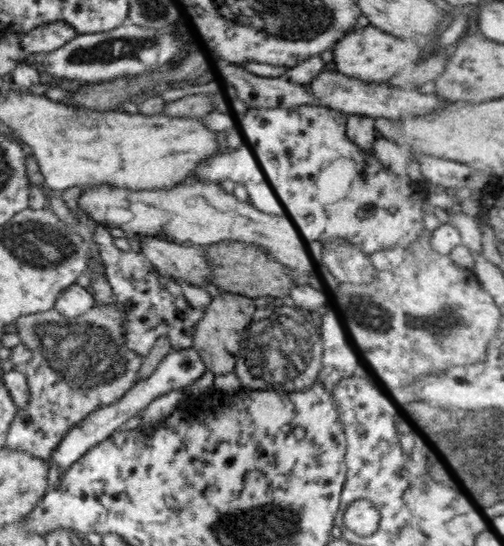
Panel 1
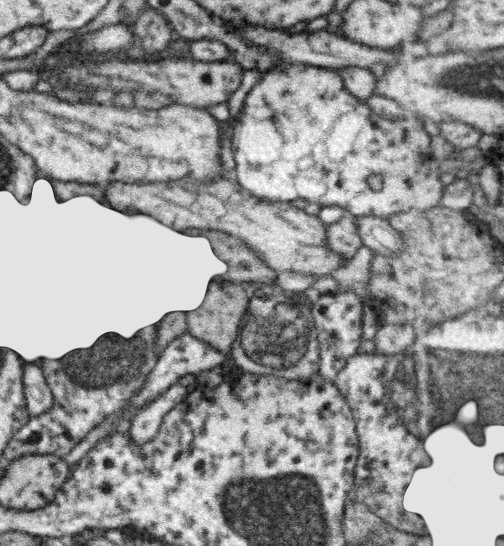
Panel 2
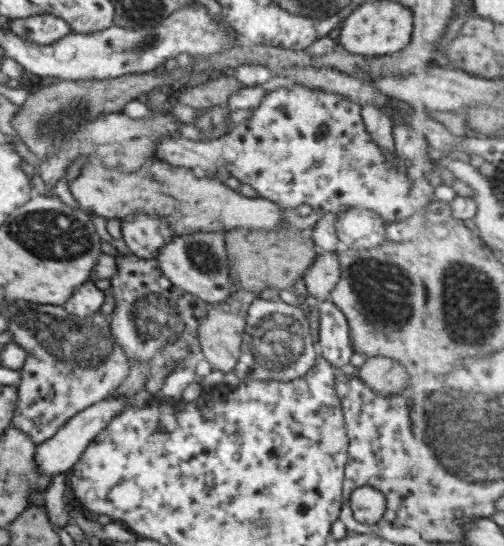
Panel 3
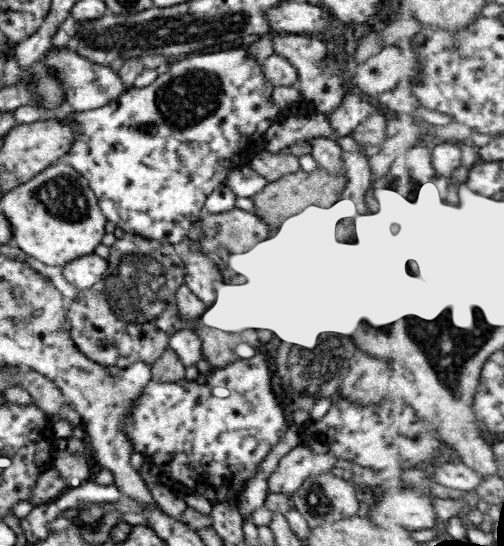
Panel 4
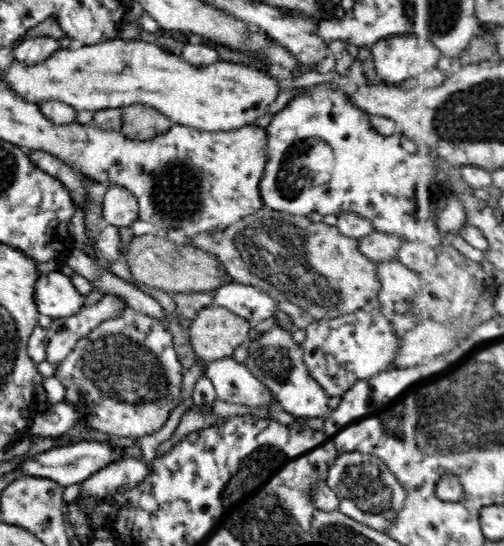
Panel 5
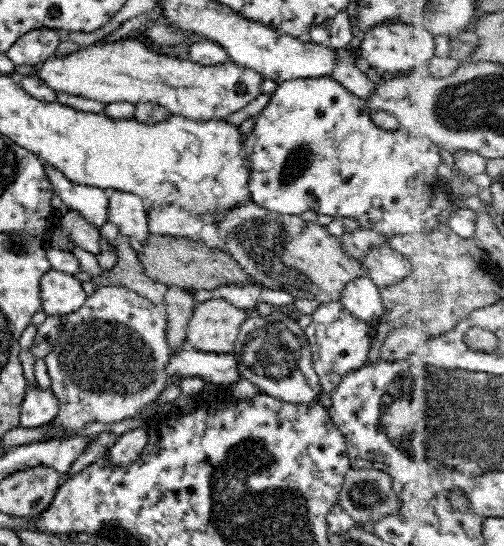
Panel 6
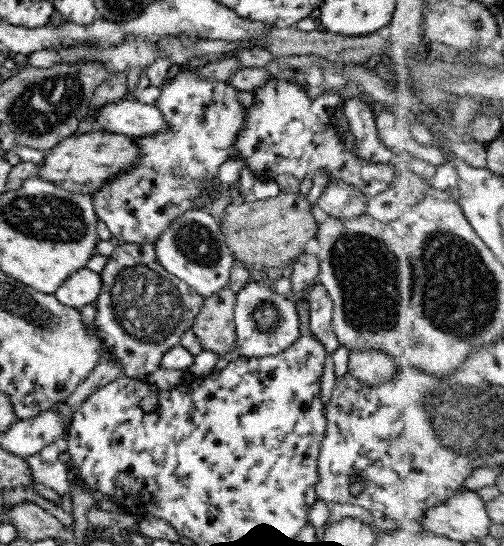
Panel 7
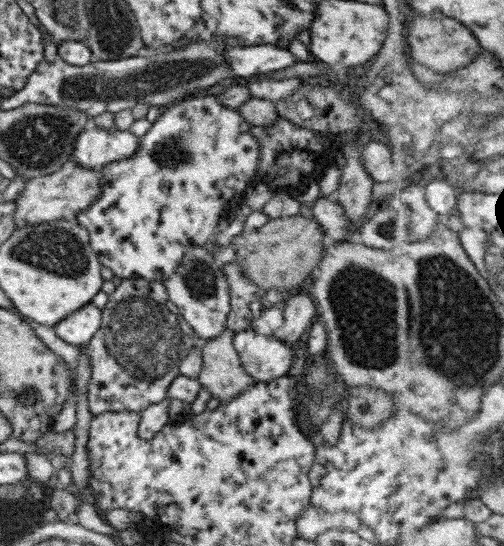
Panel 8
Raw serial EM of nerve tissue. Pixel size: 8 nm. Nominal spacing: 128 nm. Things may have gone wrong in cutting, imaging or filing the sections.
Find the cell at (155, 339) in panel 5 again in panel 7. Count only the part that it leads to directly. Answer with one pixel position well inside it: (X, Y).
(45, 352)

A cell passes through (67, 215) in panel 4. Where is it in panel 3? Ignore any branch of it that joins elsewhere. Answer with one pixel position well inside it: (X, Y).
(45, 250)

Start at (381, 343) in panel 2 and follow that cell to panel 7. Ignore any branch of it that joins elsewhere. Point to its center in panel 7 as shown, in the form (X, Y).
(372, 369)

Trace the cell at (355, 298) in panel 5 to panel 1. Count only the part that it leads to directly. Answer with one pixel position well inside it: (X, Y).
(195, 213)

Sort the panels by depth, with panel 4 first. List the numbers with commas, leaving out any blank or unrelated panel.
4, 8, 7, 3, 1, 2, 6, 5

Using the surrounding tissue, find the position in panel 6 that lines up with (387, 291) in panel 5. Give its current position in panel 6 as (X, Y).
(382, 282)

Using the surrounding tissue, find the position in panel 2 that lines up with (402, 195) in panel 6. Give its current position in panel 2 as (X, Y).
(396, 176)

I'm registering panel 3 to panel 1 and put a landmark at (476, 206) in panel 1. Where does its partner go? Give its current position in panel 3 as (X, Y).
(492, 181)

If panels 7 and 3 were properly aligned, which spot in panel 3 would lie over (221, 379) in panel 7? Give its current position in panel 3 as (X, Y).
(234, 398)

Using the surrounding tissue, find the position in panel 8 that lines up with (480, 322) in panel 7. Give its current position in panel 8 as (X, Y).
(477, 349)

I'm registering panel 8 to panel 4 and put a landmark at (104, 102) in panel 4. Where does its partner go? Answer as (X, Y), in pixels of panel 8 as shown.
(98, 155)

